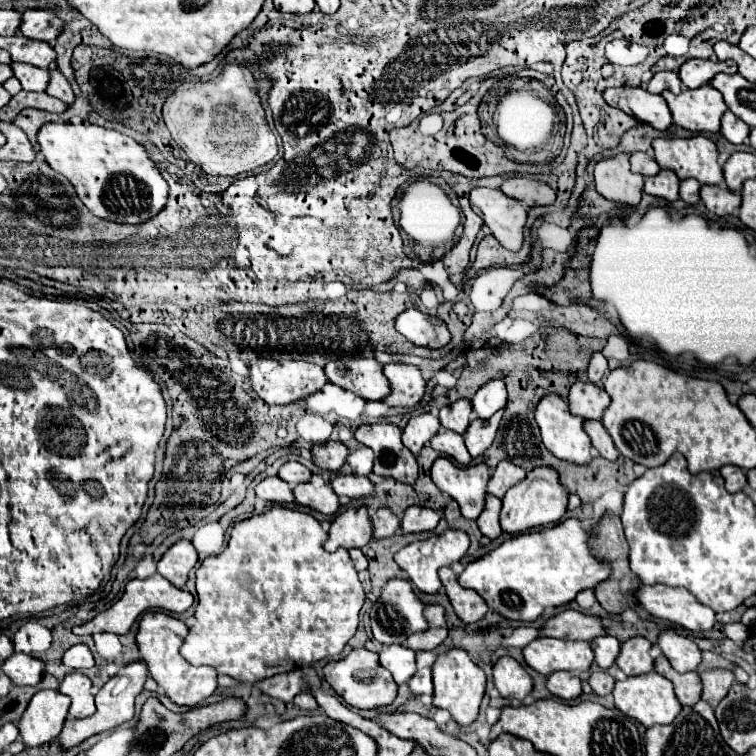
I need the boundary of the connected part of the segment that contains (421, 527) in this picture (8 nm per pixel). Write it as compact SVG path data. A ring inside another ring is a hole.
M413 505L405 511L401 519L401 529L403 533L419 533L419 531L433 531L443 517L441 509L431 509L431 507L421 507Z

